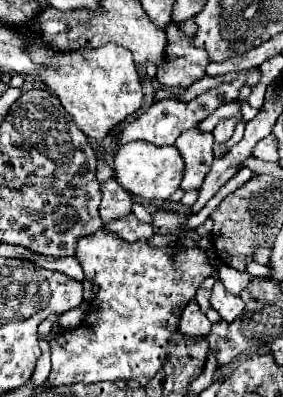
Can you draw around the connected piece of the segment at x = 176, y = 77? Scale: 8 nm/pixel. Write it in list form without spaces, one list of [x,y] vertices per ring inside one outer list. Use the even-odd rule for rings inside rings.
[[[194,19],[184,25],[168,25],[166,29],[166,49],[164,61],[158,67],[156,79],[164,87],[190,87],[194,81],[204,77],[208,65],[208,53],[204,49],[192,47],[192,37],[196,33]]]

